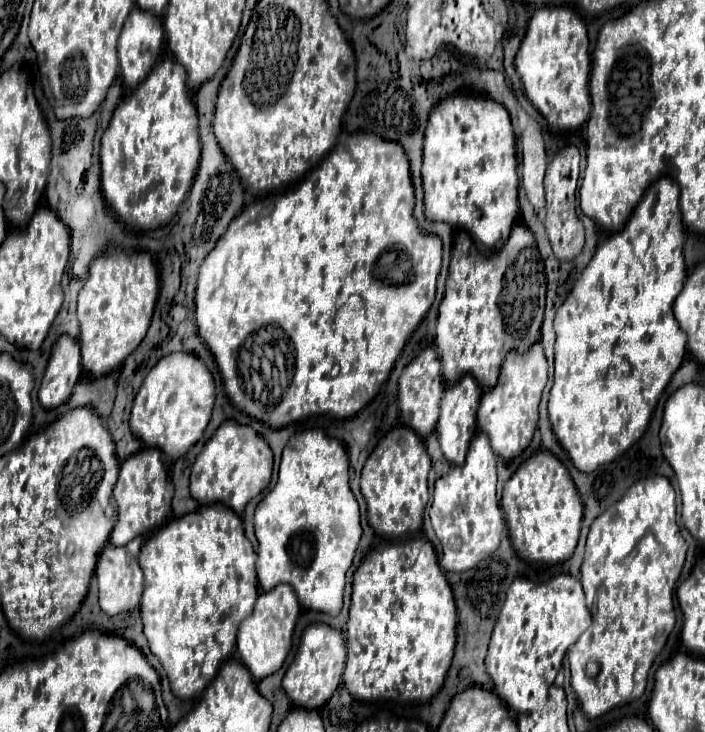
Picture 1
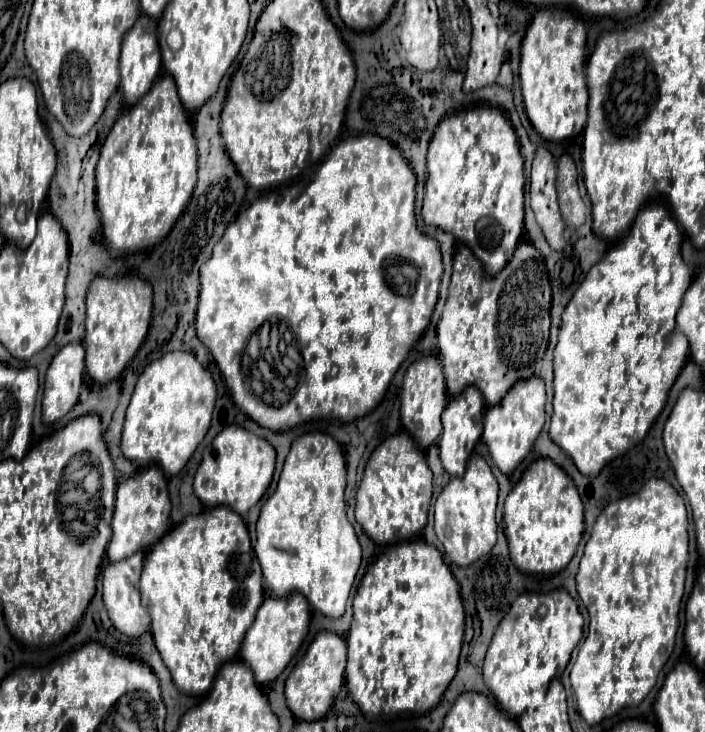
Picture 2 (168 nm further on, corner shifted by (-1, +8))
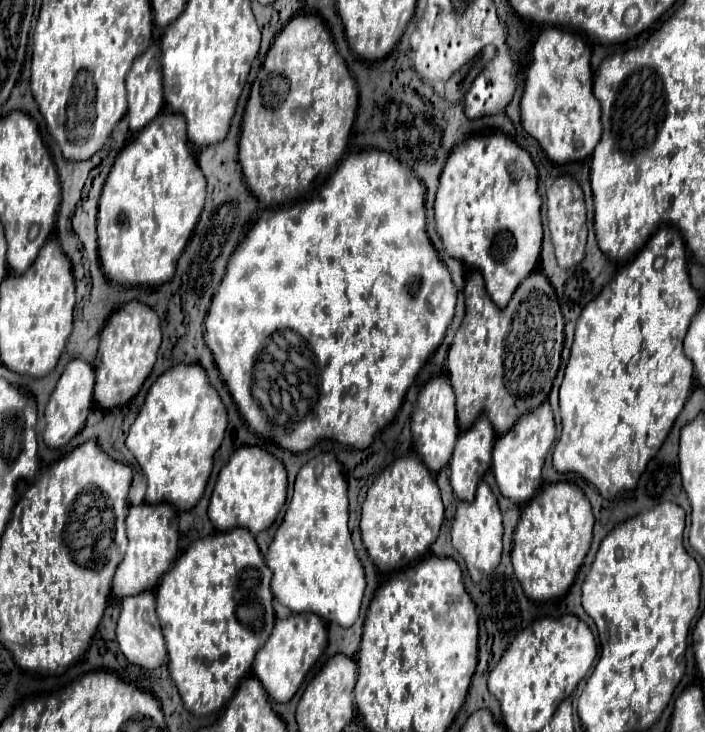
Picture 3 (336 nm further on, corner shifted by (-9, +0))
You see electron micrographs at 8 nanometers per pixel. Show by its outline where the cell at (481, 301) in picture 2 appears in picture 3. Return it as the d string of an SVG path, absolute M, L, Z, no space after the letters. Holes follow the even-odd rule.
M474 271L468 277L464 287L464 297L466 297L466 317L460 329L456 331L454 343L448 351L448 373L456 393L458 423L462 429L468 429L476 423L478 417L484 415L492 423L494 431L498 435L504 435L512 429L512 425L522 415L534 411L546 401L560 367L560 355L564 343L564 317L560 313L560 305L556 301L556 293L550 281L540 271L534 271L530 277L526 277L520 283L508 307L504 309L498 309L492 303L490 295L486 293L484 279L478 271Z

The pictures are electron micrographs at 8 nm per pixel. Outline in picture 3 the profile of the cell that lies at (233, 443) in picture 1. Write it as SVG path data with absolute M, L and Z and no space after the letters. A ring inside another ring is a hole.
M240 447L232 453L228 463L222 467L210 505L208 517L216 531L230 531L236 527L248 529L258 535L272 527L280 509L286 503L286 469L280 459L258 447Z

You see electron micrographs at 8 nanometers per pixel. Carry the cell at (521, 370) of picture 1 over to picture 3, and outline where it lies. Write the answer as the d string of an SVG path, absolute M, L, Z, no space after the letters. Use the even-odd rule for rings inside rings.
M548 401L544 403L544 407L538 407L536 411L532 411L532 415L524 415L524 419L520 419L520 423L516 423L516 427L508 431L508 435L498 437L494 445L494 455L492 455L492 471L500 493L506 499L510 499L514 505L518 507L526 505L538 491L540 471L554 437L556 437L556 425L554 425L554 415Z

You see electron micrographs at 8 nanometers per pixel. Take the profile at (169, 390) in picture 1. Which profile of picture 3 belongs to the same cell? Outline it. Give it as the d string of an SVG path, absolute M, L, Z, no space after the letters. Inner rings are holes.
M180 363L160 375L150 387L146 403L126 437L126 447L148 479L146 503L168 503L182 511L196 507L210 479L214 453L224 439L226 425L226 407L208 383L202 365Z

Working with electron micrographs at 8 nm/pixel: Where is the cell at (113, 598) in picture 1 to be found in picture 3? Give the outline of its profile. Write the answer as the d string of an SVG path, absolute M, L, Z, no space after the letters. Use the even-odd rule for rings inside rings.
M144 591L136 597L126 597L122 601L122 613L118 619L118 627L116 627L116 635L118 635L118 645L120 651L124 653L124 657L148 671L154 671L158 667L162 667L166 663L166 645L164 645L164 635L156 617L156 601L154 601L154 593L152 591Z

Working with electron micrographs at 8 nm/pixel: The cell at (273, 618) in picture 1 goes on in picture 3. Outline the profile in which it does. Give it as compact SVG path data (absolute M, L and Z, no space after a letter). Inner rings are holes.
M304 613L304 615L290 615L288 619L280 619L276 621L270 639L256 653L254 675L258 677L258 681L262 683L262 687L266 689L272 701L288 703L300 689L302 681L306 679L306 673L324 653L326 645L328 645L326 623L318 615Z

